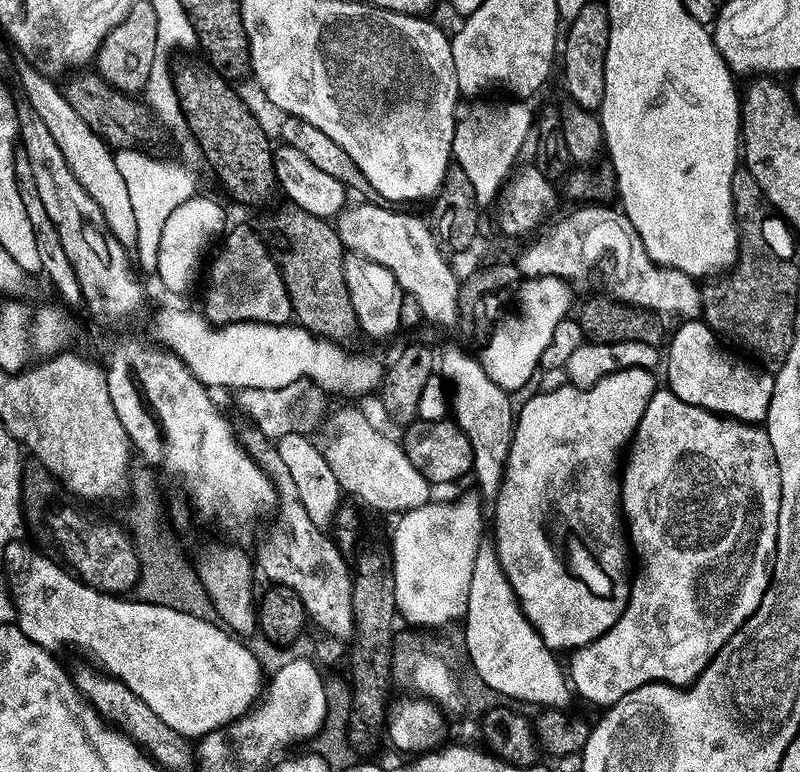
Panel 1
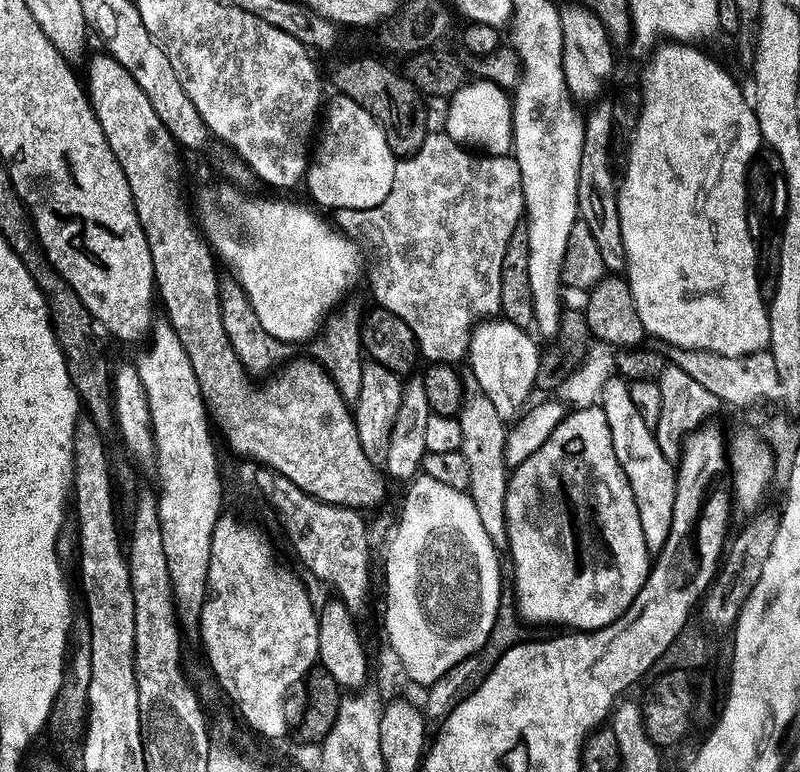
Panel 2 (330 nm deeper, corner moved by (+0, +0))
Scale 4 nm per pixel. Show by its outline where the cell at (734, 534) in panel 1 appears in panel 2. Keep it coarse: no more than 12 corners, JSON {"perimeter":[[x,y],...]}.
{"perimeter":[[623,379],[602,387],[614,454],[630,482],[642,538],[659,553],[677,469],[663,457]]}

